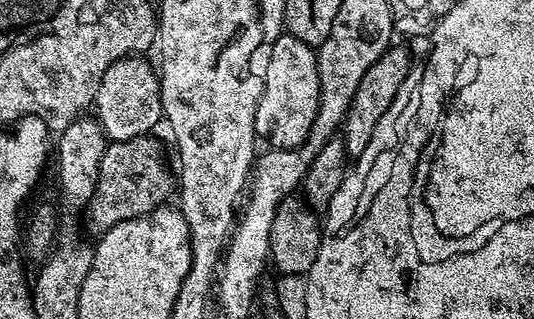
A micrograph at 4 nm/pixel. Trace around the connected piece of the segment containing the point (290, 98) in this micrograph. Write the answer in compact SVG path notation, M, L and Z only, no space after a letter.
M282 32L268 50L269 59L263 69L265 87L255 116L256 137L266 138L268 145L278 150L293 150L307 140L319 108L321 81L317 55L314 47L288 32Z

